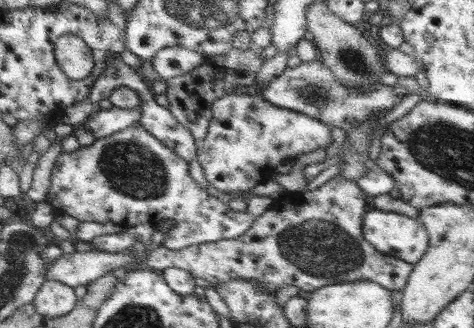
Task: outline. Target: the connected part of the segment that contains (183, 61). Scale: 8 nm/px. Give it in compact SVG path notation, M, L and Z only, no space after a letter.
M169 47L159 51L159 55L153 59L153 69L165 79L179 79L179 77L187 77L191 69L203 63L205 63L205 57L201 57L199 53L193 53L191 49Z

